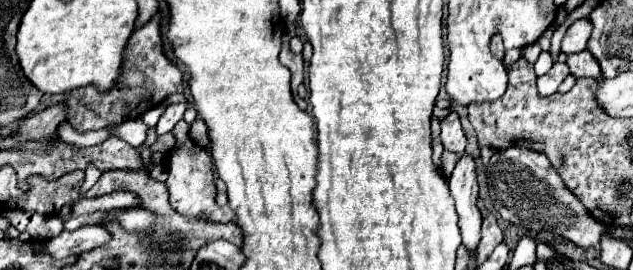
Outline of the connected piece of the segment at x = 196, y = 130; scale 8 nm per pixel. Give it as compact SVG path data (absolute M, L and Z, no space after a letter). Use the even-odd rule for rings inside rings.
M197 117L196 121L191 125L189 136L201 147L208 147L210 144L209 137L207 136L207 127L204 121L199 117Z

